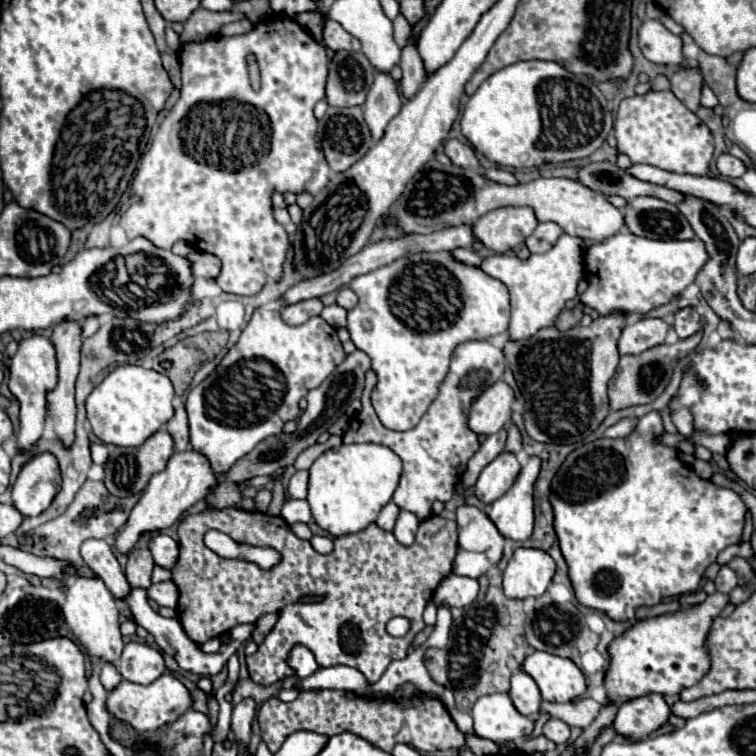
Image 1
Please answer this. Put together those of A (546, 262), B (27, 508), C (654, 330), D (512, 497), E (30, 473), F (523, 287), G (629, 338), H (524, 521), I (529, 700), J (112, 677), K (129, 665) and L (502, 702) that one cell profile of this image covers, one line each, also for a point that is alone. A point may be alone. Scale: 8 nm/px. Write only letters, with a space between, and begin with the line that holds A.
A F
B E
C G
D H
I
J
K
L

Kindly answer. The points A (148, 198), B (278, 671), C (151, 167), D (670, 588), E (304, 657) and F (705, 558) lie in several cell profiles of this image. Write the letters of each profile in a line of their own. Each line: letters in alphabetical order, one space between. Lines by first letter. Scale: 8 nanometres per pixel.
A C
B
D F
E

